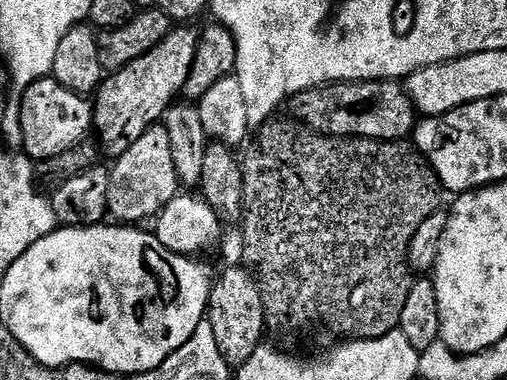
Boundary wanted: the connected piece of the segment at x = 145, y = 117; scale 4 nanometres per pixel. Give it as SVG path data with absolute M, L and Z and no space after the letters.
M188 24L177 25L146 56L109 73L101 82L94 94L94 134L100 137L109 159L122 157L149 126L161 121L169 103L181 97L197 46L198 34L192 28Z

